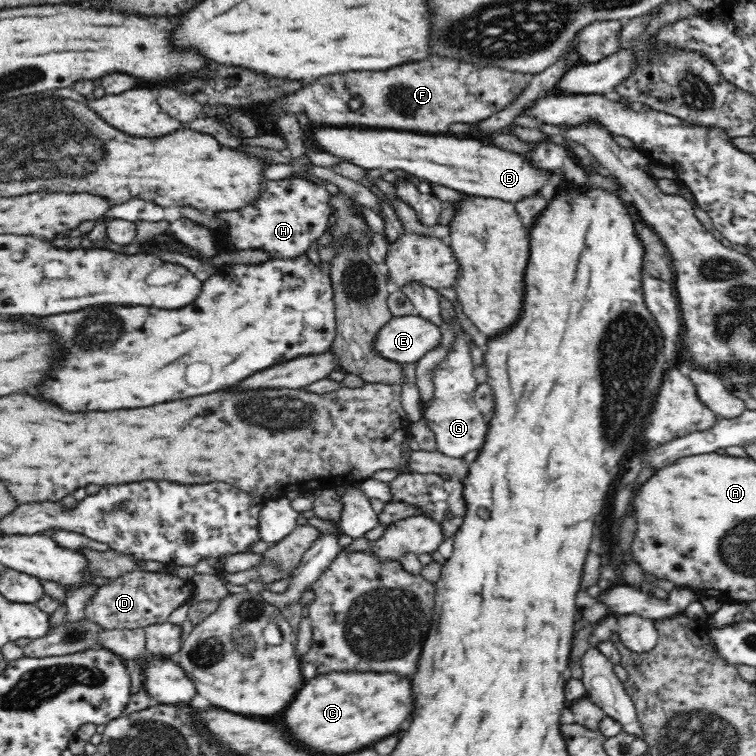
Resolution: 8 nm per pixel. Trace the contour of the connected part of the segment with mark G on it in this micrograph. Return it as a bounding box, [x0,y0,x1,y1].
[419,330,488,459]

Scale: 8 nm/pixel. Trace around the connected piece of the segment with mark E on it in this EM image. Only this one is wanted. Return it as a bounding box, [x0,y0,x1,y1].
[372,316,440,366]

